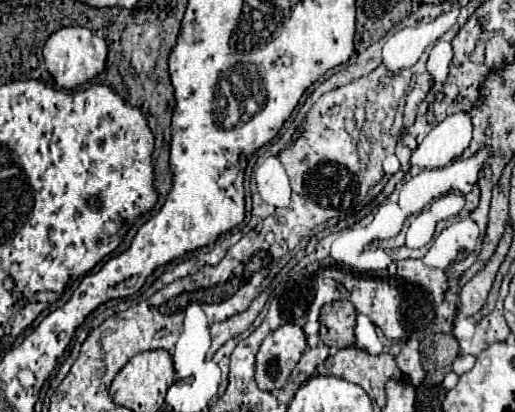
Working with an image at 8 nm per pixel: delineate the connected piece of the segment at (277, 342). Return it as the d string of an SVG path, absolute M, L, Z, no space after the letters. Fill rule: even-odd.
M286 323L272 331L256 355L256 383L262 391L282 389L306 349L302 327Z

